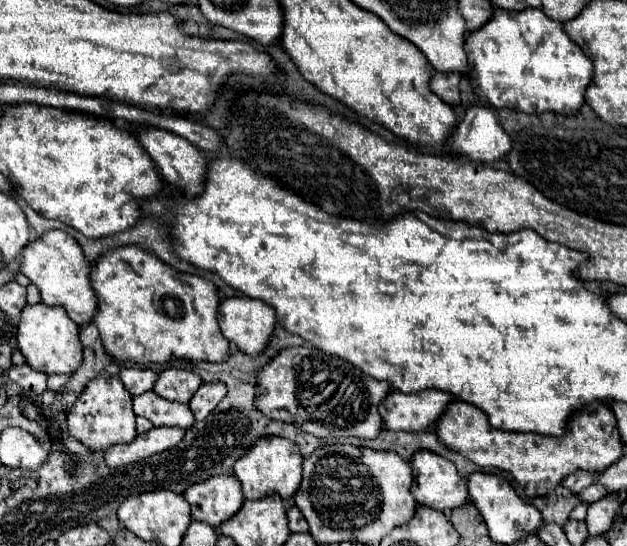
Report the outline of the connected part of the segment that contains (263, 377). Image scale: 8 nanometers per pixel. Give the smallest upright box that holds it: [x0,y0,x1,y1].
[256,344,390,438]

